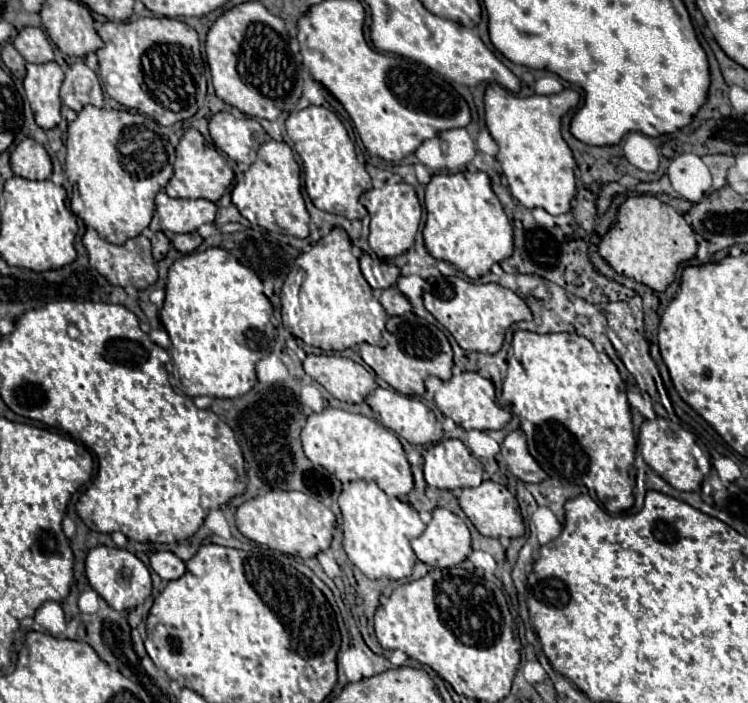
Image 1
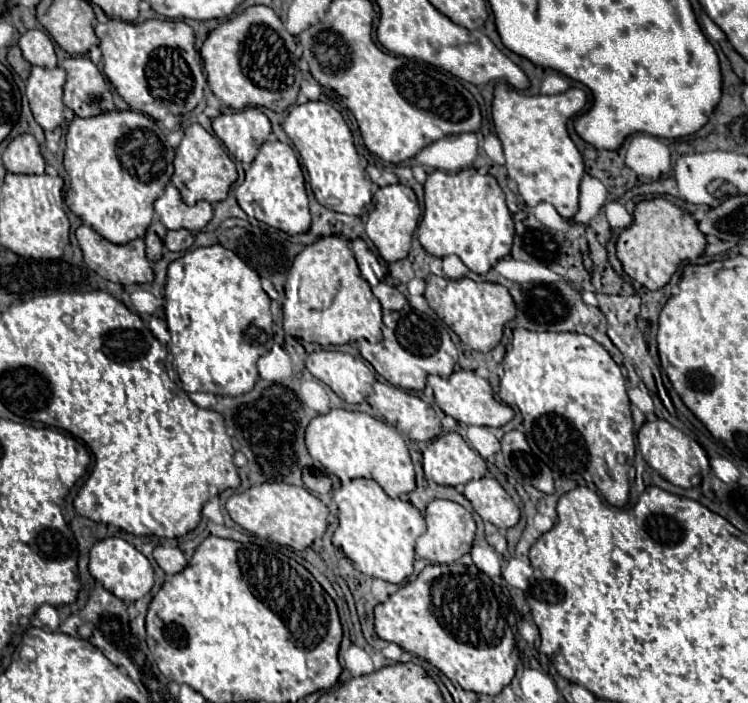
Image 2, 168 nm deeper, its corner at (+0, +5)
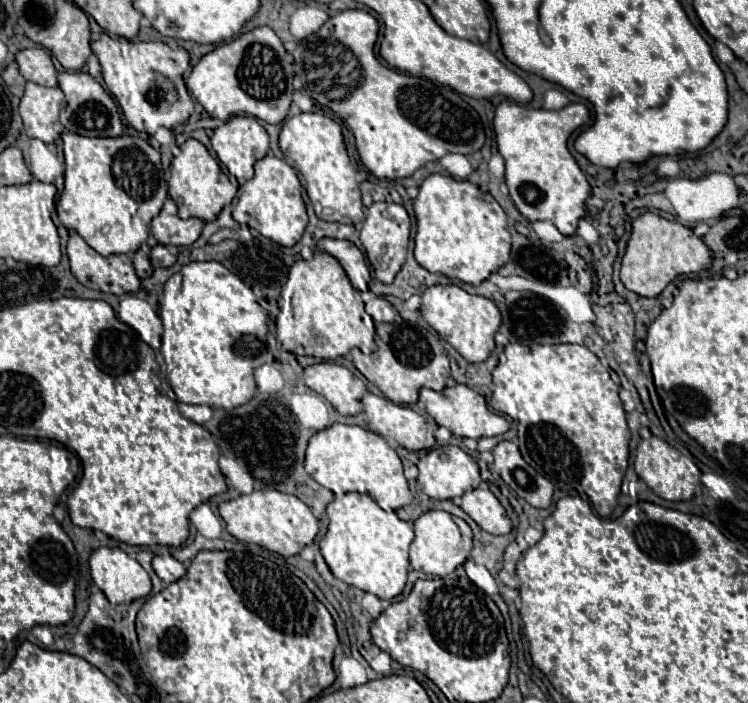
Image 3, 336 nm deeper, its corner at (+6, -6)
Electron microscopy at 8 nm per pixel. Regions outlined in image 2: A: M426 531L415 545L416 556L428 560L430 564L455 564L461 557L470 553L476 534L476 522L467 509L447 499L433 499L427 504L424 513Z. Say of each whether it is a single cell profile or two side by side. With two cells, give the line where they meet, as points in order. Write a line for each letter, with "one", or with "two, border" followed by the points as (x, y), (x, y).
A: one

